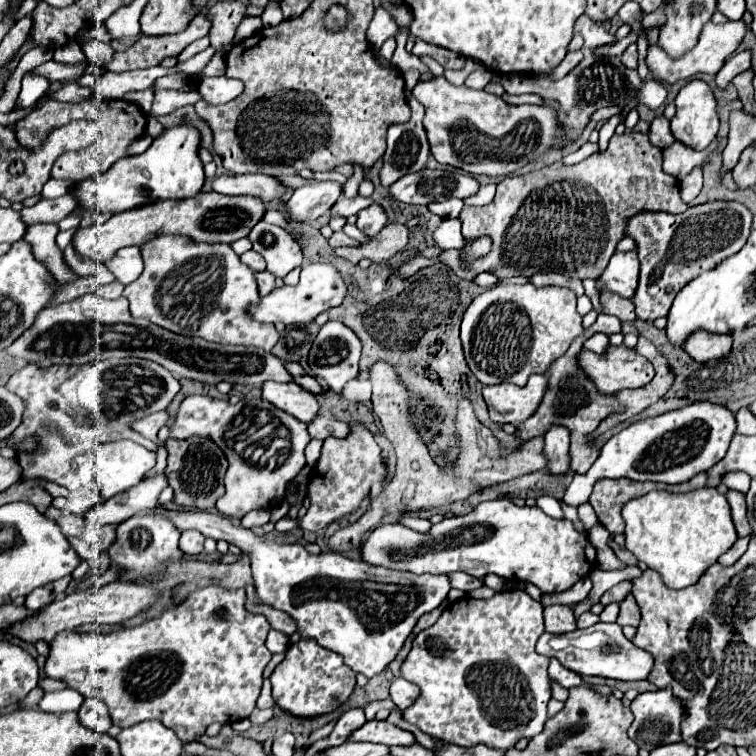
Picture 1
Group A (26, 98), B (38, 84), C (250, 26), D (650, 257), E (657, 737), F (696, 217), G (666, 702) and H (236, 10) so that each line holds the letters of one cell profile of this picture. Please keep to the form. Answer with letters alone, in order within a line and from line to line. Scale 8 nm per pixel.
A B
C
D F
E G
H

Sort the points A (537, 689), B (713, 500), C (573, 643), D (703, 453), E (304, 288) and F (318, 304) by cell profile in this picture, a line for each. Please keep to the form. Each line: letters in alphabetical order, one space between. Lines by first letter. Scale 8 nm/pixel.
A
B
C
D
E F

